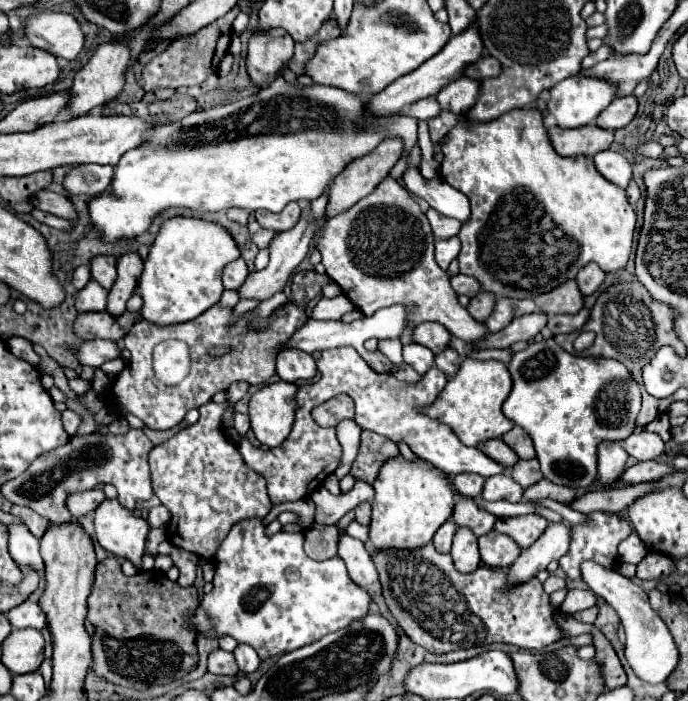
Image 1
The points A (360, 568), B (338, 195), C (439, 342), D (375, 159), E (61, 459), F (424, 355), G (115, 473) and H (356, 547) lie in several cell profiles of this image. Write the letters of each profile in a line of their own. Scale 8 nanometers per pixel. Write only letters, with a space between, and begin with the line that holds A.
A H
B D
C
E G
F

